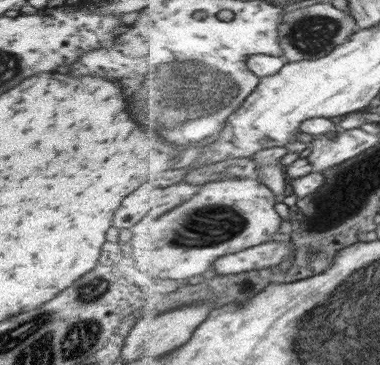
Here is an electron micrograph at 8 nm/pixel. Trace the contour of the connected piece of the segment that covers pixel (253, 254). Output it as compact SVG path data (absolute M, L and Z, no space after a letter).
M291 240L287 243L267 242L239 253L229 254L217 259L215 269L223 277L231 277L245 272L277 266L291 255L294 247Z

